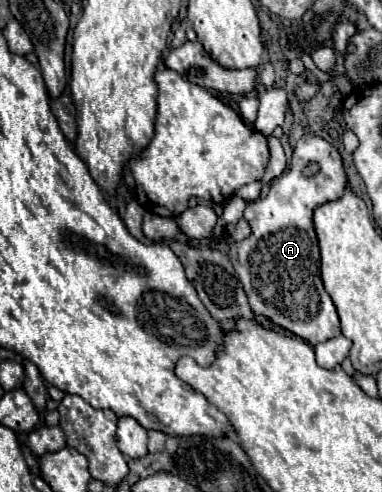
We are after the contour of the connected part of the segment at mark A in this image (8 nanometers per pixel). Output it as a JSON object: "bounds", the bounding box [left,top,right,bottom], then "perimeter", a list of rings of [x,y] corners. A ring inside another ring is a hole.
{"bounds":[230,136,346,346],"perimeter":[[[302,136],[294,148],[288,170],[272,182],[264,198],[248,202],[244,218],[250,222],[252,234],[230,248],[232,266],[244,286],[252,312],[306,340],[310,346],[340,334],[336,306],[320,280],[320,254],[312,226],[312,210],[340,198],[344,188],[346,174],[338,150],[324,138]],[[270,228],[276,228],[276,232],[268,232]]]}

